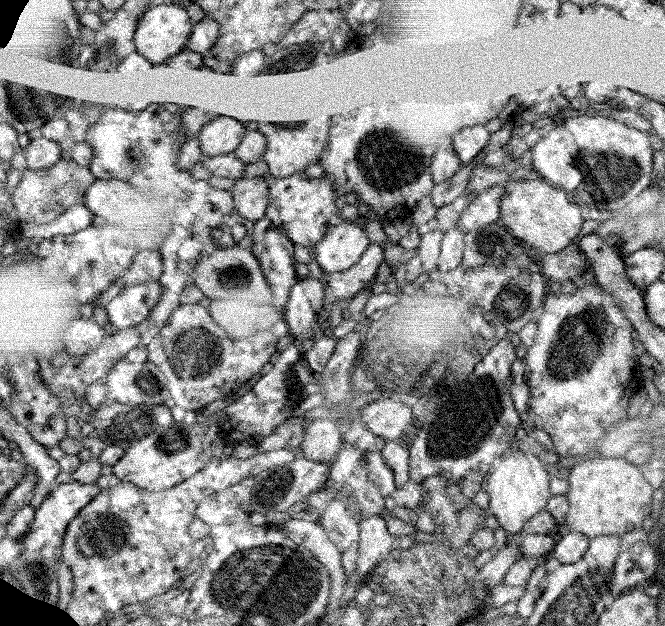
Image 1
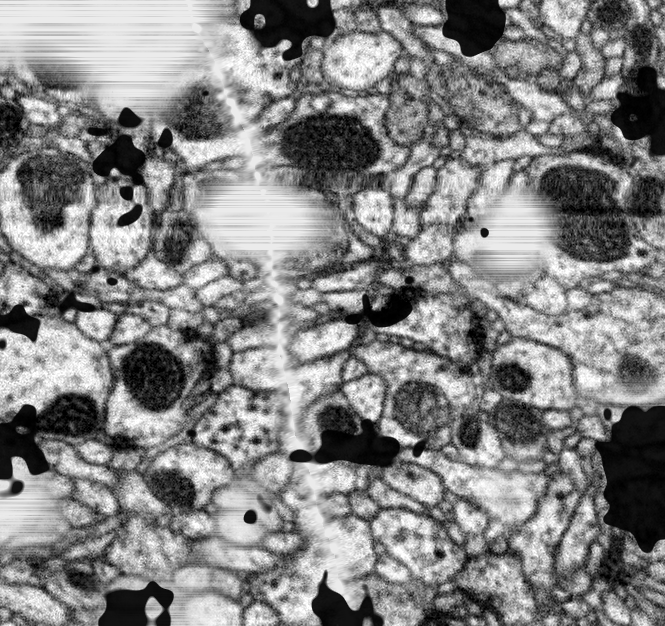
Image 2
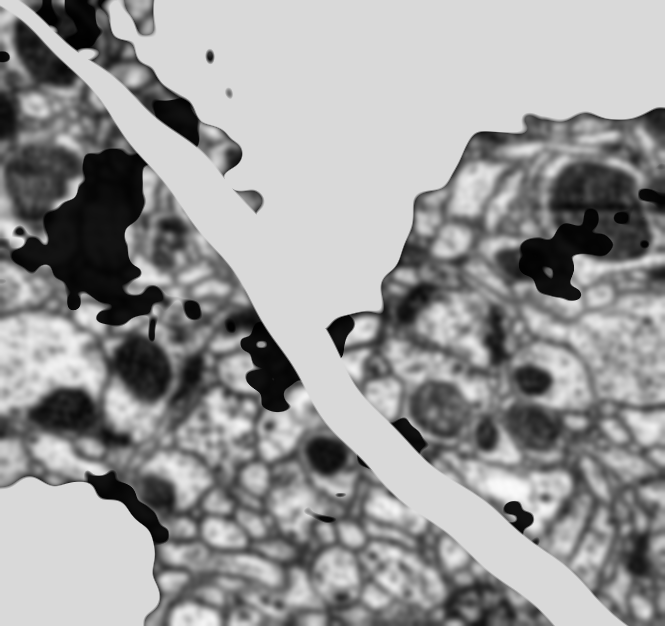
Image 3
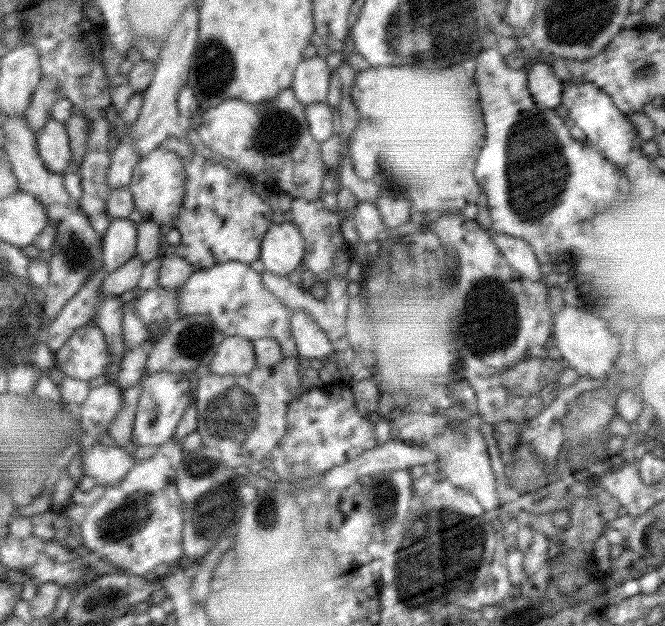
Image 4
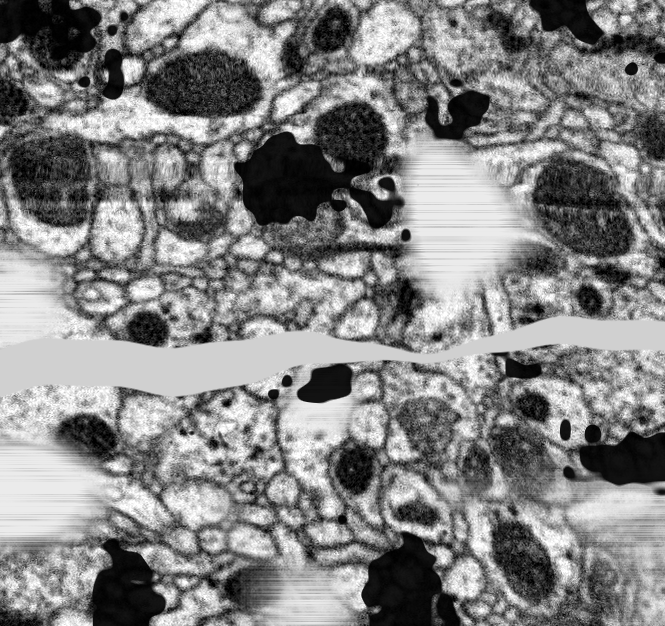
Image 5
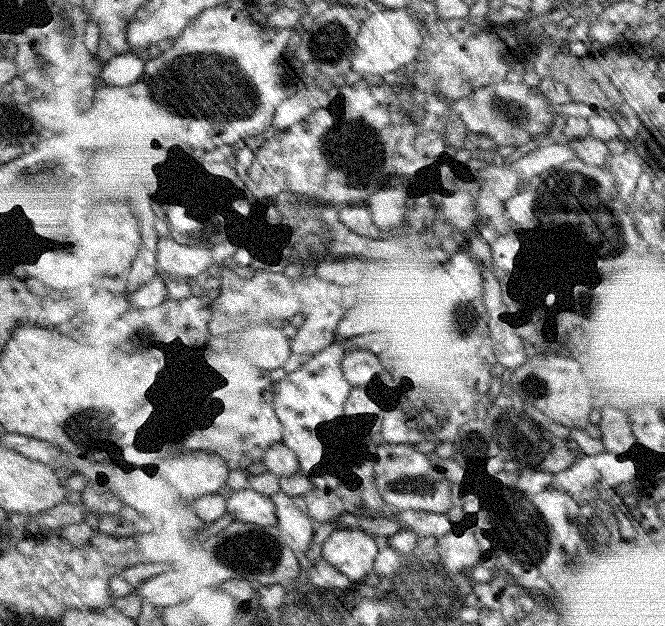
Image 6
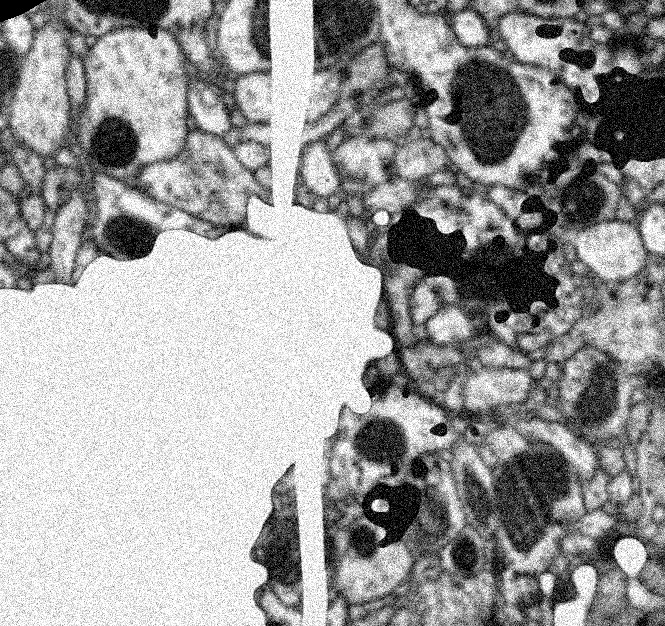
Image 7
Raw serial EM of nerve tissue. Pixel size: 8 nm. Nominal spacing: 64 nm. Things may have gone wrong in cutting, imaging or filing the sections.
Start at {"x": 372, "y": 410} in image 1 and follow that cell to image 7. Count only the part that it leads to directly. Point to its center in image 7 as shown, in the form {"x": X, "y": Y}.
{"x": 450, "y": 324}

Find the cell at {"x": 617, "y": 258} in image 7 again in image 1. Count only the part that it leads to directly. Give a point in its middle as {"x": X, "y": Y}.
{"x": 518, "y": 487}

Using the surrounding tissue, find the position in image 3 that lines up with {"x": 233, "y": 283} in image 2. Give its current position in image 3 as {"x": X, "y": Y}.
{"x": 213, "y": 287}

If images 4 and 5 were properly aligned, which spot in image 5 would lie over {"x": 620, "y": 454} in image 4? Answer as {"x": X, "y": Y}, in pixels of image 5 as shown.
{"x": 493, "y": 13}

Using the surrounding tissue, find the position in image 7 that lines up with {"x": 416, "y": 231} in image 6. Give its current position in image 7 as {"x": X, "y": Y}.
{"x": 437, "y": 360}

